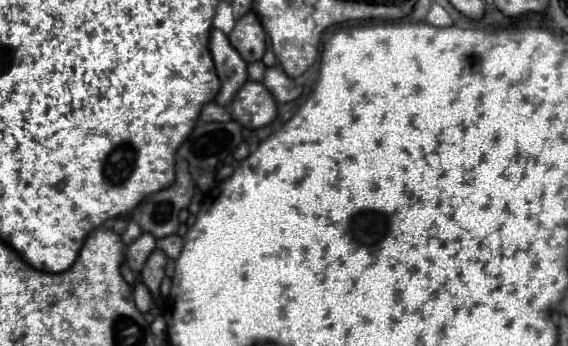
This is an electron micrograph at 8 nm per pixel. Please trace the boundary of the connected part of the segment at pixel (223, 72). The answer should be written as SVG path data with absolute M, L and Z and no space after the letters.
M219 29L211 31L209 37L209 51L215 61L217 75L221 79L221 89L215 97L215 103L227 107L241 85L247 81L247 63L239 57L239 53L231 47L227 35Z

